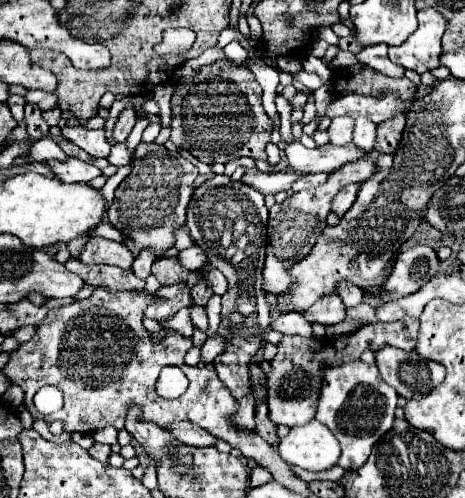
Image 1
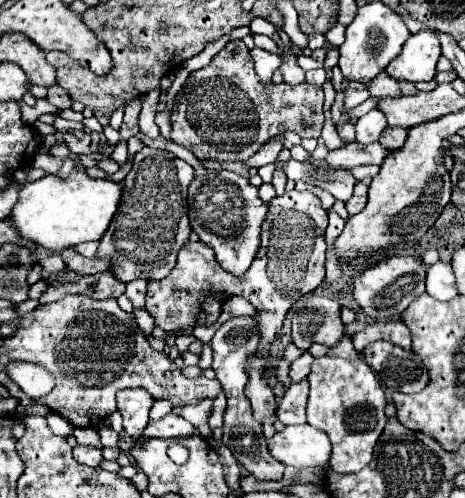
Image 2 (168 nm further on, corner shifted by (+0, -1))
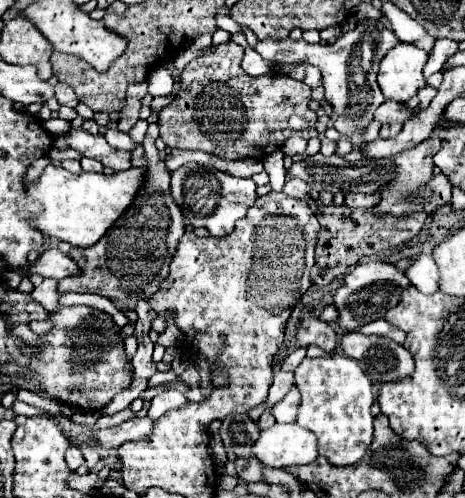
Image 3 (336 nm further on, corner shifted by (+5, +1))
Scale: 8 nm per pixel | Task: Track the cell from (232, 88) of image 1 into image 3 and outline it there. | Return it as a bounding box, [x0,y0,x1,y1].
[159,42,317,160]

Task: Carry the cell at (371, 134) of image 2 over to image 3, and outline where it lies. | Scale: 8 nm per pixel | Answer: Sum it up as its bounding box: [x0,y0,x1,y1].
[373,100,411,124]

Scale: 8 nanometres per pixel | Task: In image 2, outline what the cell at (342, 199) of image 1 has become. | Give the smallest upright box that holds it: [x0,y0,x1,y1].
[346,182,368,216]

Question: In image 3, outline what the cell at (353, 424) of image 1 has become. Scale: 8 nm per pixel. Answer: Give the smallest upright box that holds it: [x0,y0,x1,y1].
[295,354,375,466]

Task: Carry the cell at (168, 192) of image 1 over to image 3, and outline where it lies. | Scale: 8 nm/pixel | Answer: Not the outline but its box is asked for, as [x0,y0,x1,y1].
[59,132,185,310]

